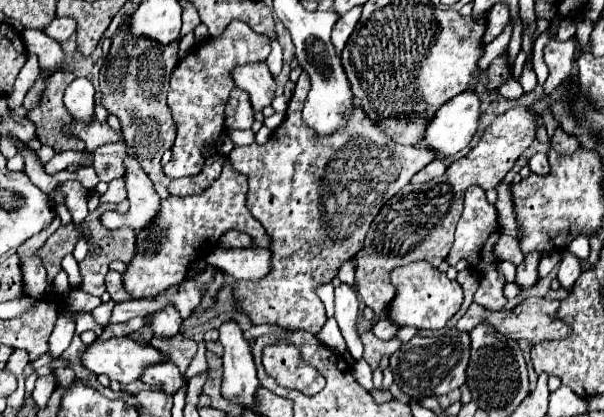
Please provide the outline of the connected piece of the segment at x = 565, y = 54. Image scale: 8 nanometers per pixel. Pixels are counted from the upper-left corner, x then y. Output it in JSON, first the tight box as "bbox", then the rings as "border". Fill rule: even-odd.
{"bbox":[543,21,577,95],"border":[[[555,21],[549,23],[549,33],[551,33],[551,39],[543,49],[545,63],[549,67],[549,79],[543,85],[545,95],[551,95],[571,75],[573,53],[575,53],[575,45],[577,45],[575,39],[569,39],[569,41],[563,41],[563,43],[557,41],[557,23]],[[549,61],[551,61],[551,65],[549,65]]]}

